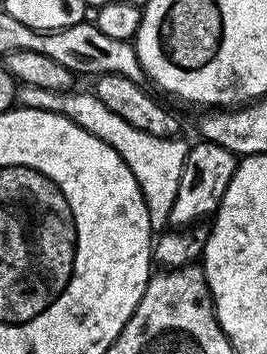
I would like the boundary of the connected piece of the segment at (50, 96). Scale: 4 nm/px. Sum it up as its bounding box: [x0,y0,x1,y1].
[18,86,189,232]

